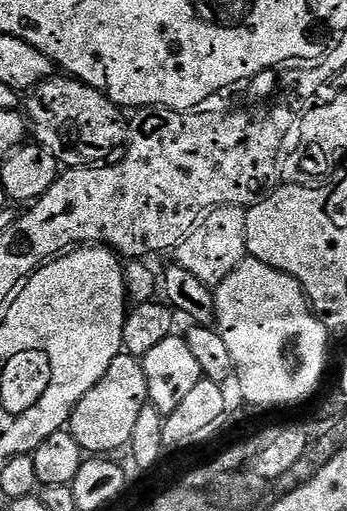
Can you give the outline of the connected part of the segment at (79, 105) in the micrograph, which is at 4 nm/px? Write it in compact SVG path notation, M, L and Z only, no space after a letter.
M52 76L30 91L27 102L26 117L29 119L30 129L33 131L34 141L53 152L55 159L67 168L80 166L94 166L103 164L112 157L114 150L122 151L129 138L129 118L113 100L109 100L97 88L86 86L78 78L70 76Z

